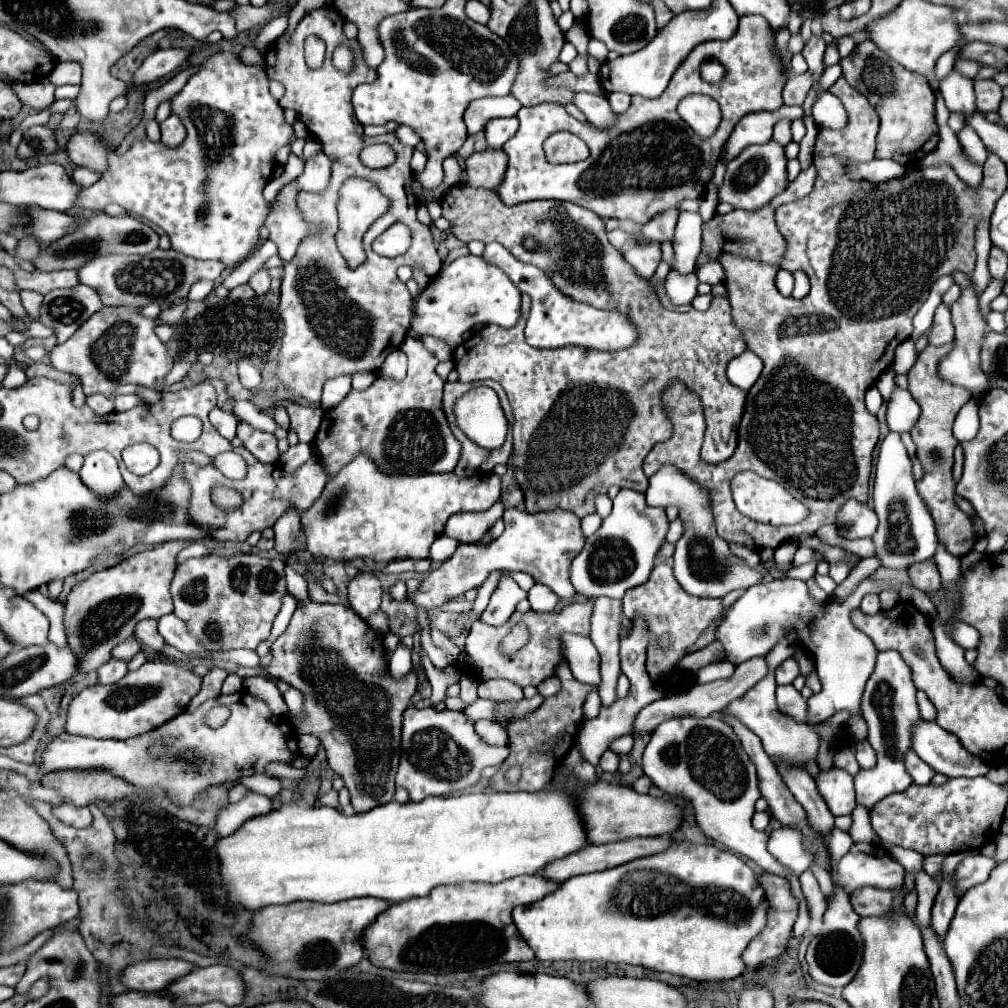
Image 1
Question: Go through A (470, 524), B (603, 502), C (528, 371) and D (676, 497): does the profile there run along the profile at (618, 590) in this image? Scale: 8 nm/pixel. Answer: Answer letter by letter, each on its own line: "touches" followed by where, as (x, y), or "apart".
A: apart
B: touches (610, 511)
C: touches (632, 488)
D: touches (651, 504)

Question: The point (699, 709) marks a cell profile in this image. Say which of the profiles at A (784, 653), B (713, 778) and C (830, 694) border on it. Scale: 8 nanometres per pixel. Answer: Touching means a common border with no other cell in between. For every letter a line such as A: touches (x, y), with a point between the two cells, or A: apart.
A: touches (750, 687)
B: touches (684, 716)
C: touches (750, 658)

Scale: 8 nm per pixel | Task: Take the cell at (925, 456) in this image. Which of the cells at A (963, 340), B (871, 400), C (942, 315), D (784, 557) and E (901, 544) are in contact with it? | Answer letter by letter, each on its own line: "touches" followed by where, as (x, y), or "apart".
A: touches (950, 382)
B: apart
C: touches (940, 345)
D: apart
E: touches (927, 509)

